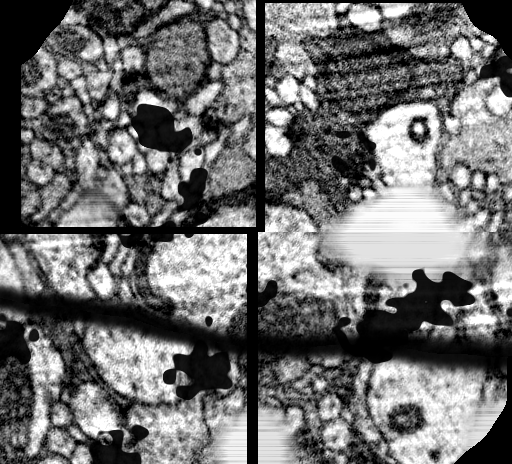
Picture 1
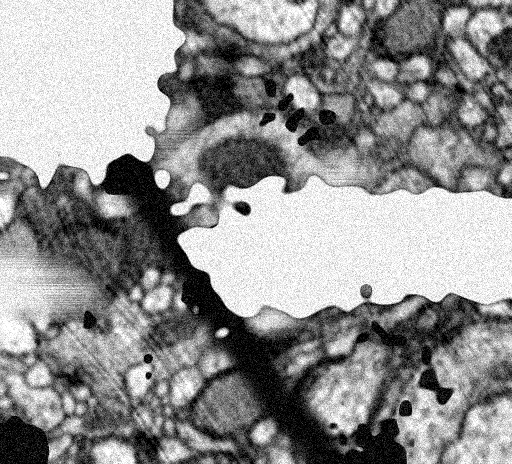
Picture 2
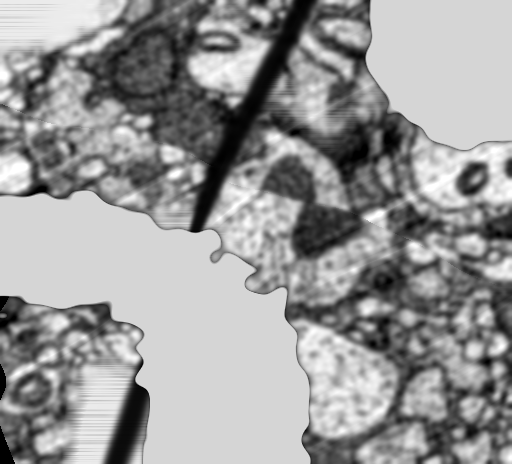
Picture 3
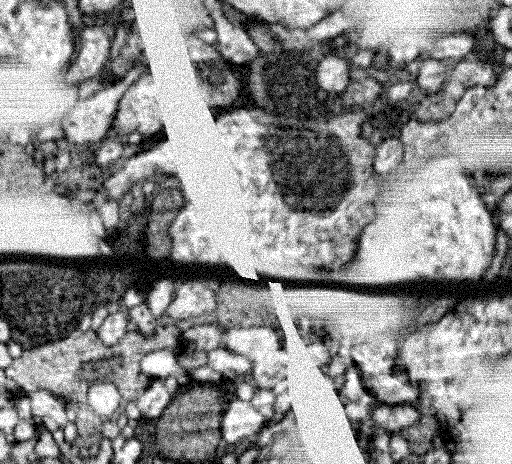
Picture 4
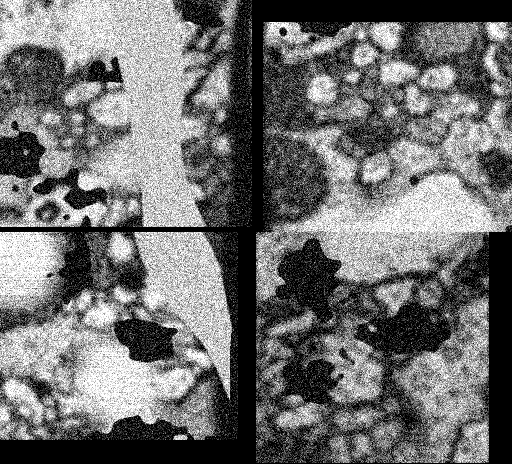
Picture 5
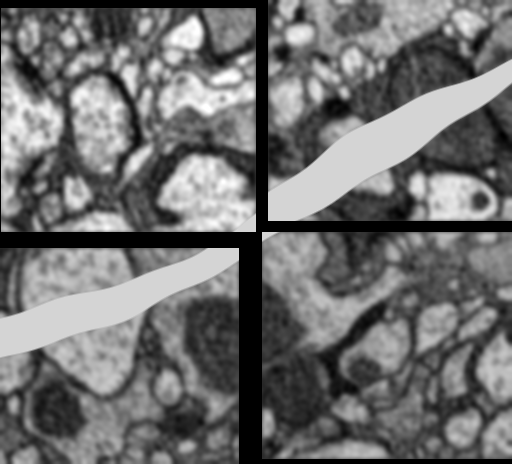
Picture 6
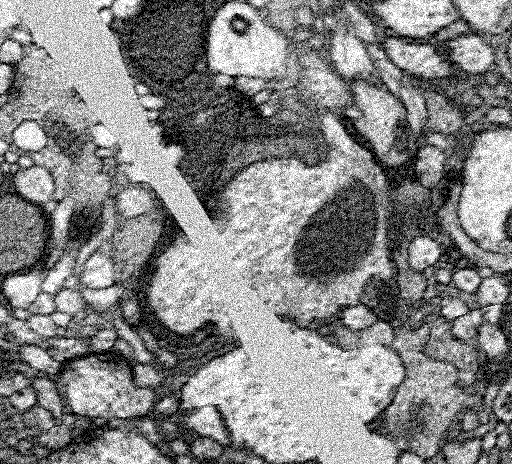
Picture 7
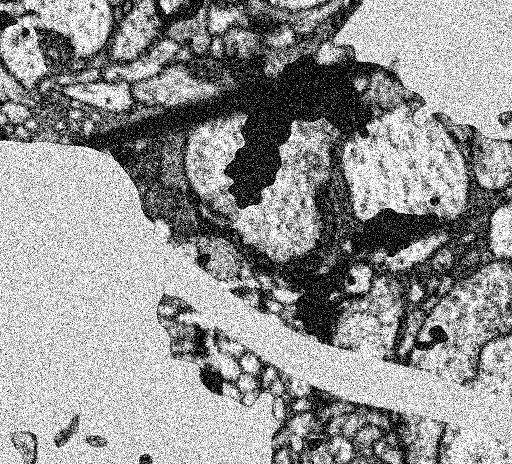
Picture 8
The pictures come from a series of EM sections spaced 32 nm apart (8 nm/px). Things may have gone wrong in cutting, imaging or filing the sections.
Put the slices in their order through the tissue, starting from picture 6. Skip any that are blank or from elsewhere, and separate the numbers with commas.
6, 4, 5, 7, 1, 8, 2, 3

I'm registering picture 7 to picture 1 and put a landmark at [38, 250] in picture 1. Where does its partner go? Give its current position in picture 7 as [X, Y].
[94, 412]

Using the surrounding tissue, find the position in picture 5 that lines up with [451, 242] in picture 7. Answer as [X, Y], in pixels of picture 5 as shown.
[317, 60]

